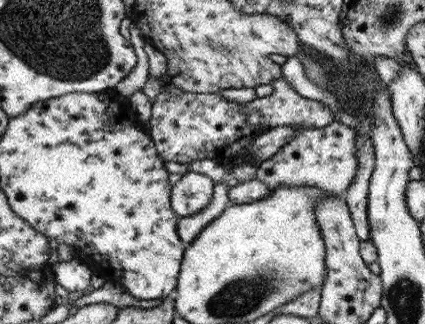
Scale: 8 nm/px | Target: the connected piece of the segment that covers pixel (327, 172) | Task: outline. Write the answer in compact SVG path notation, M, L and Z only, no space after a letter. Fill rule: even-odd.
M331 120L329 125L306 128L297 124L288 127L296 129L293 139L281 146L267 160L256 165L256 175L270 190L277 186L310 185L328 193L343 194L357 174L356 133L354 129Z

